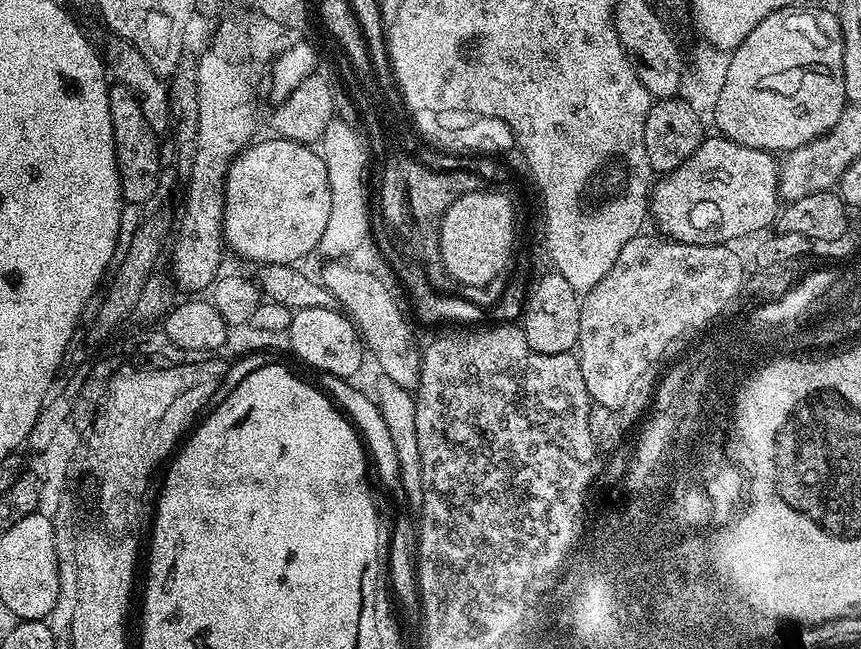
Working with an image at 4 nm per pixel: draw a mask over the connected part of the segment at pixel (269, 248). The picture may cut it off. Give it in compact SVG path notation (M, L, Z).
M279 138L271 139L257 139L232 161L228 179L224 182L222 240L229 253L237 252L242 259L253 260L256 266L295 265L296 260L317 251L319 240L325 233L330 213L328 167L315 147Z

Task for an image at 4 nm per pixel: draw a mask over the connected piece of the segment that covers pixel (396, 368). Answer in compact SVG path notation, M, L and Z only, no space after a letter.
M328 262L324 265L322 284L332 292L339 307L350 317L356 326L360 339L367 351L376 359L379 371L389 376L398 386L409 390L415 389L420 377L421 345L416 345L416 336L408 325L402 309L396 305L392 292L372 272L363 272L363 267L353 266L348 262Z

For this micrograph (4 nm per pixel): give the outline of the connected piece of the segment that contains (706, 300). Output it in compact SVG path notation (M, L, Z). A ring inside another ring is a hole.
M641 234L630 242L626 242L626 246L622 246L622 250L618 254L618 259L614 261L614 266L610 266L610 274L606 274L606 278L602 278L602 282L598 282L598 286L594 286L594 290L583 293L580 302L580 317L578 318L578 342L575 351L580 358L582 379L586 381L586 390L590 394L593 405L620 410L622 401L627 398L628 392L635 384L641 383L647 377L648 373L652 371L654 362L658 362L658 357L664 353L664 348L668 348L668 344L672 344L672 340L676 340L676 336L680 336L680 332L688 332L688 328L696 328L696 324L704 324L704 320L708 320L708 316L712 316L712 313L725 313L725 309L728 308L727 304L732 299L736 300L745 287L744 264L740 261L739 254L732 249L735 247L728 244L683 244L659 234L651 235Z

